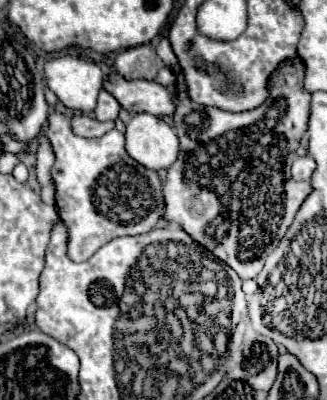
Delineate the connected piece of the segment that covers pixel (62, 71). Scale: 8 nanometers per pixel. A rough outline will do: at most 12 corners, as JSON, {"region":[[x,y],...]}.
{"region":[[72,55],[44,63],[48,87],[66,107],[94,111],[104,79]]}

